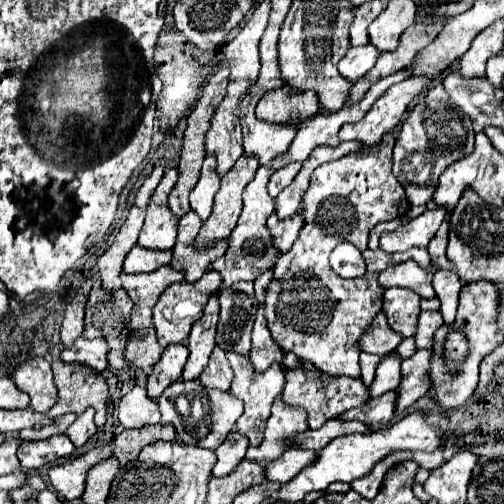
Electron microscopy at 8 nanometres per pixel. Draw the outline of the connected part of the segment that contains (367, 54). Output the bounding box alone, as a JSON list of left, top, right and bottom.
[338,45,380,83]

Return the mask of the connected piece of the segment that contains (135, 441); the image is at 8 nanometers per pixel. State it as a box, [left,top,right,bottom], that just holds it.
[114,423,176,461]

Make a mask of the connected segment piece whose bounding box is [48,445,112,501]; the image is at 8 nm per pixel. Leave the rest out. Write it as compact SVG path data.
M108 445L90 449L88 453L72 459L72 461L50 467L50 471L48 471L50 483L60 493L60 497L64 497L66 501L74 501L84 493L84 483L86 483L88 471L94 465L98 465L100 461L106 461L110 457L112 457L112 449Z

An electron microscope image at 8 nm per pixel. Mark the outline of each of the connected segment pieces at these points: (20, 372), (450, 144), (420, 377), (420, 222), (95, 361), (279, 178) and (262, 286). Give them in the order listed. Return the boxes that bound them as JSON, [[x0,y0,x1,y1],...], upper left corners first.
[[12,357,56,413],[394,83,474,205],[396,349,430,417],[380,205,446,253],[60,339,108,373],[268,161,302,197],[254,269,272,303]]

